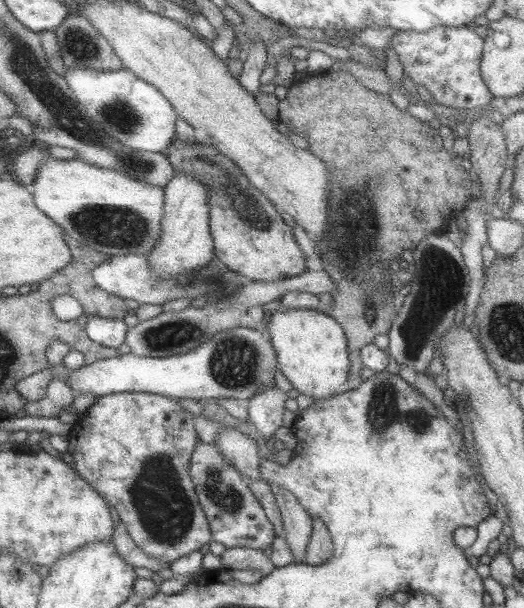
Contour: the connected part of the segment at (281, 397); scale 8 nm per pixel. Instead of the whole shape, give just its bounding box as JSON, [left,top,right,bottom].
[247,386,289,440]

